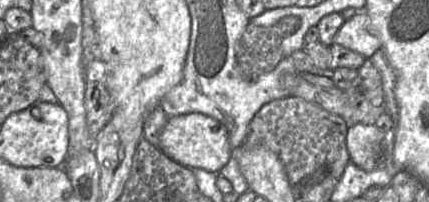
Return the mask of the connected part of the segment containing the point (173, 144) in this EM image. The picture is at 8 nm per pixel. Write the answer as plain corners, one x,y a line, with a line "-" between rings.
201,113
168,118
159,135
158,147
168,157
182,166
200,168
213,173
218,173
232,155
225,126
218,120

